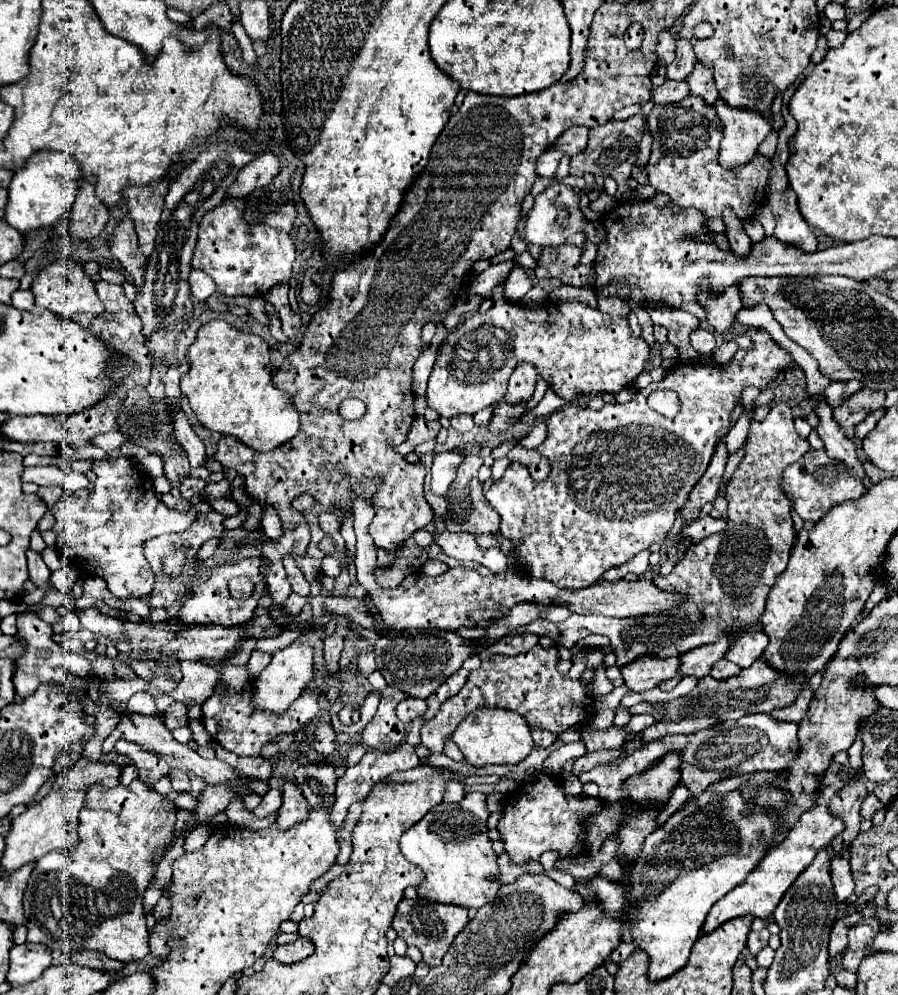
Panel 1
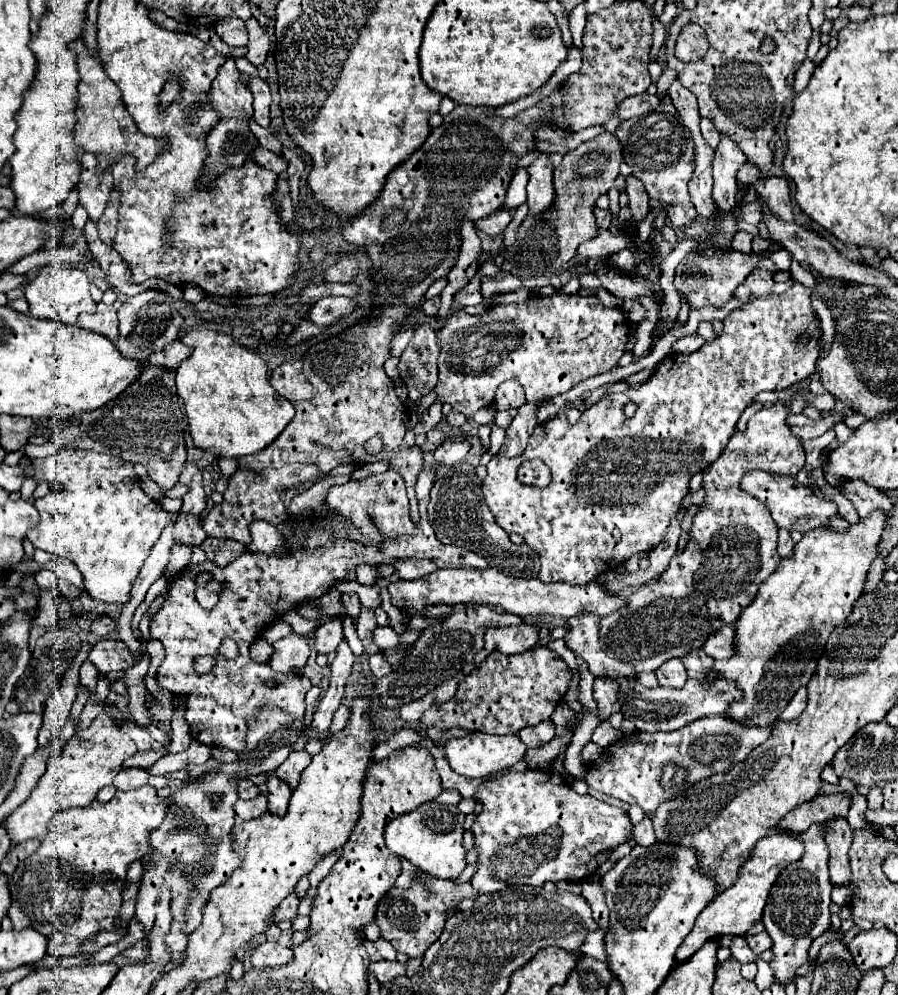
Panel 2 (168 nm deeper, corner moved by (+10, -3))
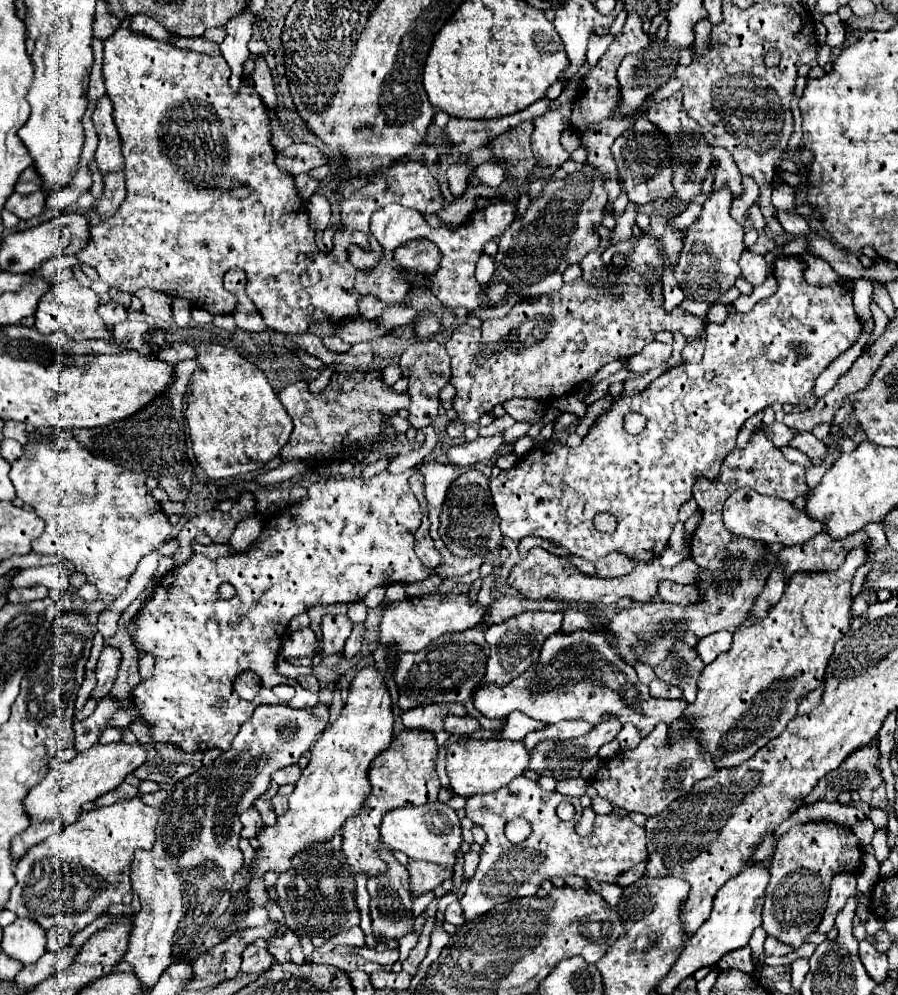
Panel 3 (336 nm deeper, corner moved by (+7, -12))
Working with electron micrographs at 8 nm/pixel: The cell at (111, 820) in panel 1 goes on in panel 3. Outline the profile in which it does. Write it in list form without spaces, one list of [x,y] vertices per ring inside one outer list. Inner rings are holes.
[[[140,796],[132,800],[120,800],[106,808],[84,812],[78,822],[54,832],[46,842],[34,846],[20,862],[16,862],[14,874],[18,878],[18,884],[16,888],[12,888],[6,908],[16,912],[20,918],[38,922],[44,930],[62,924],[64,928],[70,930],[70,934],[76,934],[96,918],[104,916],[112,904],[130,904],[132,902],[130,862],[138,848],[144,850],[152,848],[158,816],[160,810],[146,806]]]

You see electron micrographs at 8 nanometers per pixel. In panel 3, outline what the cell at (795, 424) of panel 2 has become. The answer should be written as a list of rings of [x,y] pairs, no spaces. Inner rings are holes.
[[[772,422],[770,426],[760,426],[760,428],[764,428],[764,432],[768,434],[768,438],[772,438],[772,442],[774,442],[776,448],[788,446],[790,440],[798,436],[796,430],[792,430],[790,426],[786,426],[786,424],[782,424],[782,422]]]

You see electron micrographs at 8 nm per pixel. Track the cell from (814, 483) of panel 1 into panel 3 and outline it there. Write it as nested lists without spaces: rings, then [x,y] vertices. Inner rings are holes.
[[[740,488],[724,502],[724,524],[736,536],[748,536],[754,540],[762,540],[766,544],[780,542],[784,546],[808,542],[824,530],[824,524],[820,520],[810,518],[804,510],[796,510],[792,502],[758,494],[752,488]]]

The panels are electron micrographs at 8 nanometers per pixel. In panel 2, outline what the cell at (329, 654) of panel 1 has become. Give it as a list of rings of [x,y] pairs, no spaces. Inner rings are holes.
[[[333,617],[329,621],[325,621],[319,629],[317,629],[317,639],[315,639],[315,649],[319,653],[331,653],[337,649],[337,645],[343,641],[343,627],[341,627],[341,619]]]

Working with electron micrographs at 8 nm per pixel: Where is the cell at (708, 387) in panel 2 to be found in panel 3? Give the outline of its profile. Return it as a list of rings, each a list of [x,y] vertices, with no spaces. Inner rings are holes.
[[[796,258],[778,260],[774,264],[774,276],[778,280],[778,292],[760,300],[752,312],[728,314],[726,322],[720,326],[708,324],[704,336],[706,354],[702,362],[674,366],[652,380],[644,392],[616,400],[612,410],[590,426],[578,450],[548,440],[536,445],[510,470],[502,470],[496,478],[490,478],[490,492],[500,516],[502,534],[516,542],[524,536],[536,536],[566,548],[568,556],[560,556],[560,560],[568,566],[572,566],[572,556],[594,564],[610,552],[620,552],[634,564],[658,558],[668,546],[680,506],[692,498],[694,482],[700,476],[714,478],[720,472],[724,458],[736,448],[736,436],[742,424],[774,402],[800,404],[806,394],[812,394],[814,382],[822,370],[860,336],[860,320],[854,314],[852,292],[846,286],[820,288],[806,284],[802,266]],[[708,372],[714,376],[708,378]],[[628,412],[638,412],[646,418],[646,428],[636,436],[624,430],[624,416]],[[598,512],[618,516],[614,534],[602,534],[594,528],[592,520]]]

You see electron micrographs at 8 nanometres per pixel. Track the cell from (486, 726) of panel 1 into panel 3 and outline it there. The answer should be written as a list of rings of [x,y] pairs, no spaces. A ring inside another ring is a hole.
[[[466,740],[466,742],[454,742],[448,746],[446,754],[446,772],[450,778],[450,786],[458,796],[472,796],[472,794],[484,794],[498,790],[500,786],[506,786],[512,778],[520,776],[528,768],[528,750],[522,742],[514,740]]]

